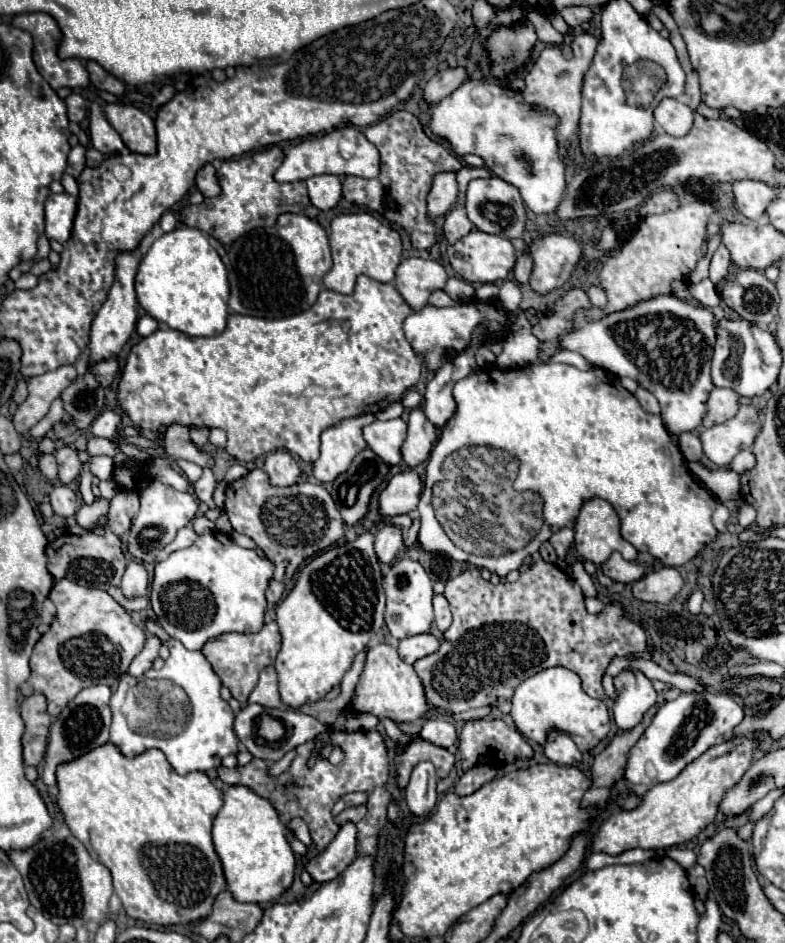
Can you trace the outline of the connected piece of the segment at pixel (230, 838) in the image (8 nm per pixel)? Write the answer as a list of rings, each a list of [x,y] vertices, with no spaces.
[[[231,786],[213,822],[213,844],[223,862],[229,892],[237,902],[275,902],[295,876],[295,852],[287,840],[291,826],[281,822],[275,806],[247,786]]]

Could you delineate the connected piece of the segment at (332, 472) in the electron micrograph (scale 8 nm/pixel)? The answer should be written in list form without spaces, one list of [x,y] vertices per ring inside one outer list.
[[[373,414],[355,416],[327,428],[321,434],[321,456],[313,464],[313,474],[319,482],[333,482],[339,474],[347,470],[353,458],[367,448],[363,440],[363,426],[375,420]]]

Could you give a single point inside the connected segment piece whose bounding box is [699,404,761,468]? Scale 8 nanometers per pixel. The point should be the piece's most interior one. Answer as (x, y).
(721, 443)

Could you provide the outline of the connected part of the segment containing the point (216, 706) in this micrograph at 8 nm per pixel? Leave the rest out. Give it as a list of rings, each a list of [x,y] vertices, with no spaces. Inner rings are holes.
[[[169,640],[167,648],[171,654],[165,660],[165,666],[161,670],[149,670],[145,674],[145,678],[165,678],[165,680],[171,680],[173,684],[177,684],[179,688],[185,690],[185,694],[189,698],[189,706],[191,706],[191,714],[189,714],[187,722],[173,726],[173,730],[169,730],[167,736],[141,736],[137,732],[133,732],[129,728],[125,716],[121,714],[121,704],[123,704],[125,694],[129,690],[129,686],[121,686],[121,684],[137,684],[137,680],[131,678],[129,674],[125,674],[119,678],[119,686],[113,692],[111,702],[109,702],[109,708],[113,714],[109,742],[113,746],[117,746],[119,752],[127,758],[143,754],[149,748],[159,748],[167,756],[167,762],[179,774],[189,774],[195,770],[207,772],[211,768],[219,768],[221,760],[225,756],[237,752],[237,744],[239,744],[239,740],[235,738],[235,732],[233,732],[235,714],[229,708],[229,704],[219,696],[219,676],[213,672],[211,664],[203,658],[201,652],[187,650],[179,640]]]

